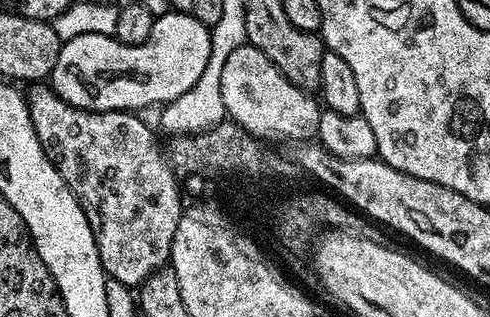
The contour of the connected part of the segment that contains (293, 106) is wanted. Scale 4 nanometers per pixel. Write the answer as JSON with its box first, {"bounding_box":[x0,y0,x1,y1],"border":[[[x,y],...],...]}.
{"bounding_box":[219,44,322,144],"border":[[[246,44],[227,56],[223,76],[219,76],[219,92],[223,96],[226,115],[248,134],[256,134],[262,140],[290,138],[293,144],[317,137],[322,111],[318,99],[310,91],[291,84],[291,80],[287,80],[259,48]]]}

